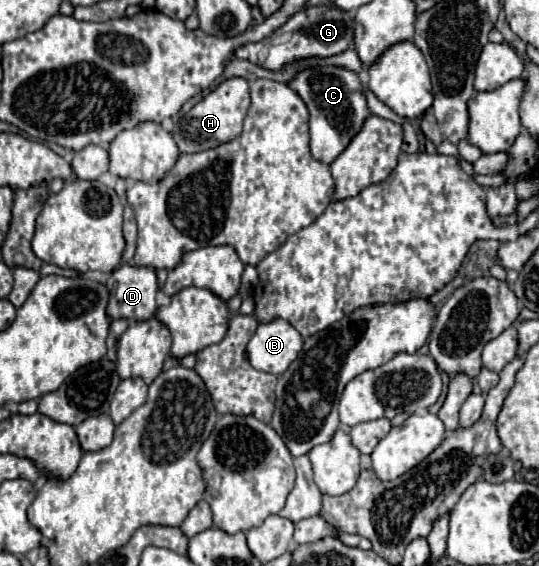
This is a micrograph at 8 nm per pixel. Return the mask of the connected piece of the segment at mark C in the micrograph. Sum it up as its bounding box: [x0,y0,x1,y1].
[290,66,370,164]

